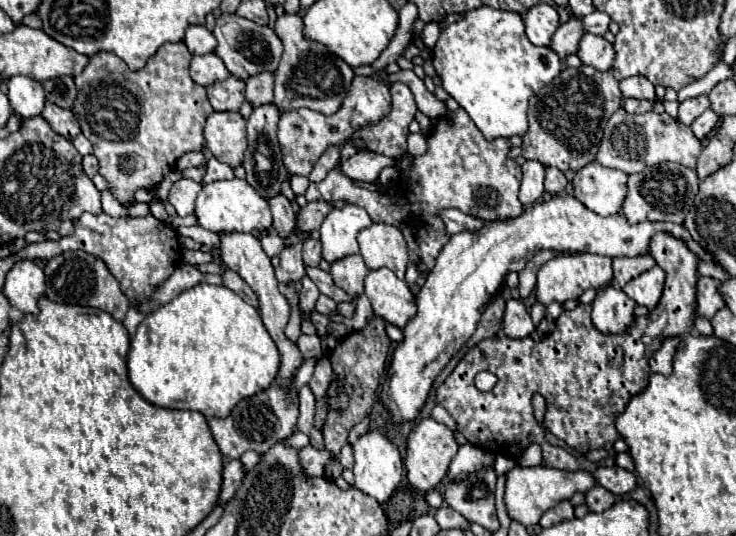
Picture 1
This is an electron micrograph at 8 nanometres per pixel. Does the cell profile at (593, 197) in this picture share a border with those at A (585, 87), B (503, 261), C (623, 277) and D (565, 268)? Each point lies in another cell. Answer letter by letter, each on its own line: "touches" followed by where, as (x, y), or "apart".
A: touches (582, 166)
B: touches (591, 209)
C: apart
D: apart

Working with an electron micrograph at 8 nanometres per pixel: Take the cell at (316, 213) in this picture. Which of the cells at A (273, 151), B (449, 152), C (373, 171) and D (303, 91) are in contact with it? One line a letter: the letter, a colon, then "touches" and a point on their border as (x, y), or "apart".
A: apart
B: touches (321, 200)
C: apart
D: apart

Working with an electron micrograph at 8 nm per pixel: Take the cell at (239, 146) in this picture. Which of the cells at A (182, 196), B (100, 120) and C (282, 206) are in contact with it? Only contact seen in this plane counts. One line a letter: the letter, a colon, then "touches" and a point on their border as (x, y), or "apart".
A: apart
B: touches (204, 128)
C: apart

